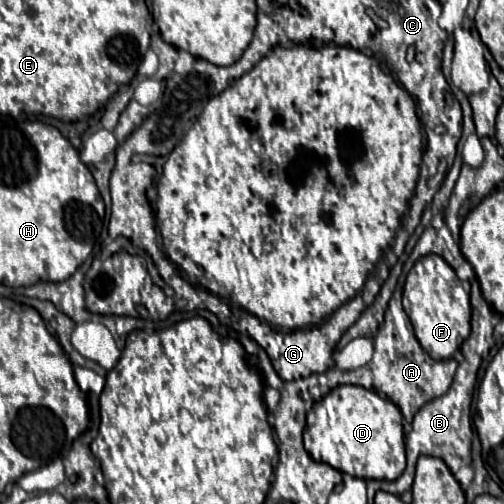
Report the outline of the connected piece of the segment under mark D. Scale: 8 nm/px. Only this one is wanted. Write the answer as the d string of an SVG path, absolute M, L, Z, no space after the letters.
M341 384L313 404L303 432L307 452L335 470L365 480L395 480L405 470L403 416L397 404L363 386Z

